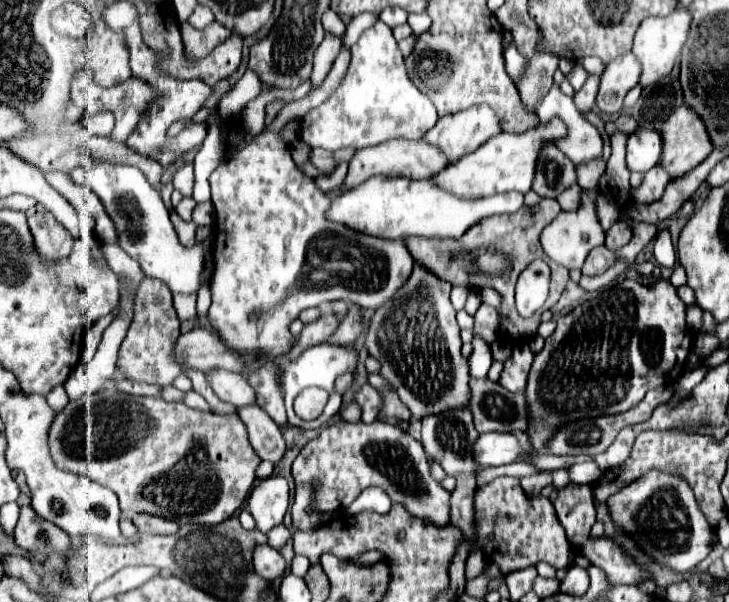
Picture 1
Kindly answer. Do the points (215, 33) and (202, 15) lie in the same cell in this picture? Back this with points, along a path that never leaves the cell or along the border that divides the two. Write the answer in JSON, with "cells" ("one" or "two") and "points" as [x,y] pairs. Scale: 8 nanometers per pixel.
{"cells":"two","points":[[188,23],[191,24],[193,28],[205,29],[207,28],[207,26],[209,26],[209,24],[212,24],[215,21]]}

